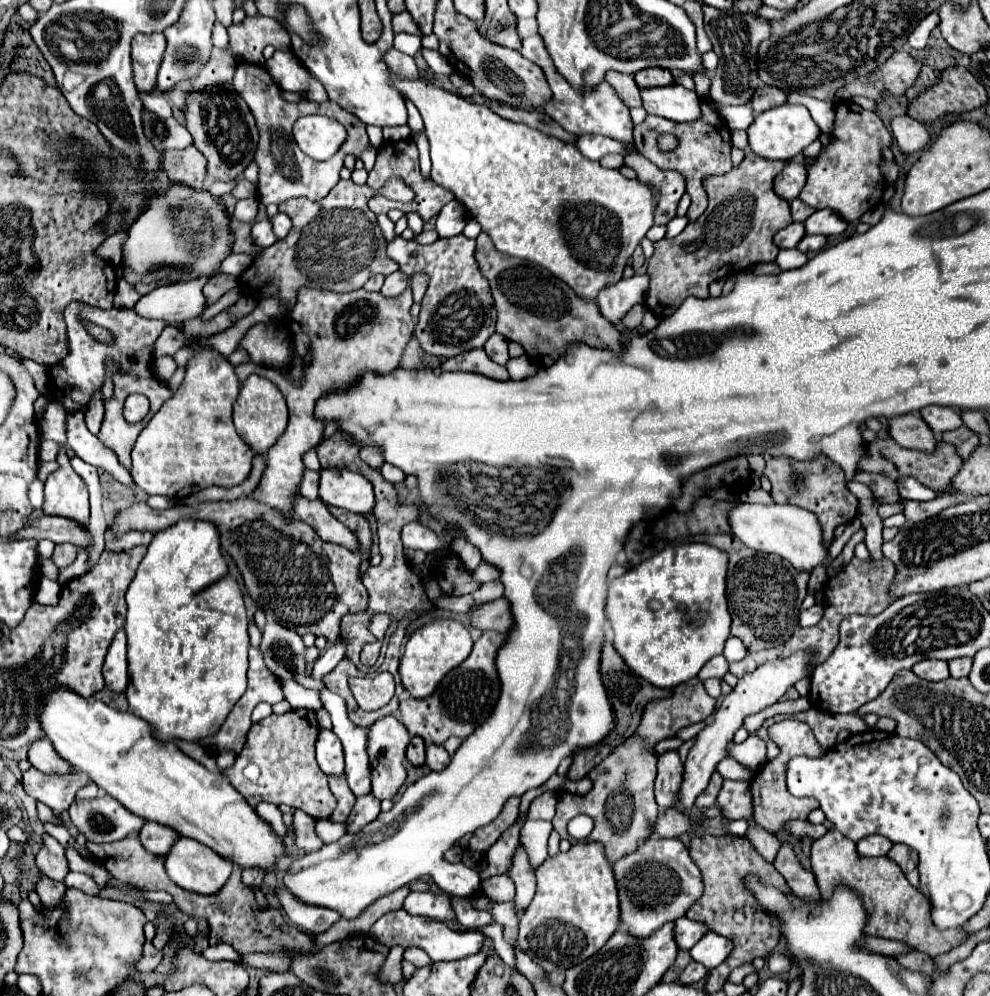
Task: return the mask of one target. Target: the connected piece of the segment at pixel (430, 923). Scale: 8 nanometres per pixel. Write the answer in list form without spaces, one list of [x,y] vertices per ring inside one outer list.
[[[403,909],[391,911],[391,913],[383,915],[381,919],[377,919],[377,923],[371,927],[369,935],[375,941],[381,941],[381,945],[385,945],[389,949],[395,947],[395,945],[401,945],[403,949],[407,949],[407,947],[419,947],[433,961],[459,961],[459,959],[465,959],[469,955],[475,955],[475,953],[479,953],[483,949],[485,939],[487,939],[487,935],[481,933],[481,931],[455,933],[455,931],[449,931],[447,925],[443,925],[443,923],[439,923],[435,919],[413,917],[407,911],[403,911]]]

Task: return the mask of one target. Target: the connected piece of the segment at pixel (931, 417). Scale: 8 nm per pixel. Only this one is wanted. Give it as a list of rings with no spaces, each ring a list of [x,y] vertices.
[[[927,405],[925,409],[921,409],[921,415],[927,421],[927,425],[933,429],[935,435],[941,435],[941,433],[951,431],[951,429],[959,429],[963,425],[959,413],[951,407]]]

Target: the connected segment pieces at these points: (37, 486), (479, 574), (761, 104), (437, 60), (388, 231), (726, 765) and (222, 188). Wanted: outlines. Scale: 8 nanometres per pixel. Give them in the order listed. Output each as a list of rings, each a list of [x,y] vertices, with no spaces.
[[[33,479],[33,483],[29,485],[29,501],[33,505],[33,511],[41,509],[41,503],[43,503],[43,483],[39,483],[39,479]]]
[[[481,561],[479,563],[479,567],[475,569],[475,573],[473,573],[475,577],[477,577],[477,581],[481,581],[481,583],[487,583],[487,581],[495,581],[495,579],[499,579],[499,569],[497,567],[493,567],[491,563],[487,563],[487,561]]]
[[[769,85],[757,87],[757,91],[755,91],[753,99],[751,99],[751,105],[753,105],[753,113],[755,115],[759,115],[759,113],[763,113],[767,109],[779,107],[783,103],[787,103],[787,95],[781,89],[769,87]]]
[[[423,49],[423,57],[427,61],[427,65],[437,73],[437,75],[451,75],[453,67],[449,65],[449,61],[445,61],[445,57],[441,57],[441,53],[431,51],[431,49]]]
[[[379,215],[379,217],[377,217],[377,221],[379,221],[381,229],[383,229],[385,239],[391,243],[391,241],[395,239],[395,223],[393,223],[393,221],[391,221],[387,215]]]
[[[725,757],[719,765],[717,765],[717,773],[723,779],[737,779],[737,781],[749,781],[749,773],[751,769],[745,765],[739,765],[735,759]]]
[[[229,181],[229,182],[216,182],[207,188],[207,190],[215,197],[220,197],[223,194],[231,193],[233,187],[235,187],[237,181]]]

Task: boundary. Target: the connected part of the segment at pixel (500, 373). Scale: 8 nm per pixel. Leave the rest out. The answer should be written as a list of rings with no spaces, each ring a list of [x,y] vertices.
[[[471,349],[469,353],[461,353],[457,357],[451,357],[447,359],[443,365],[441,365],[441,371],[465,371],[465,373],[479,373],[479,375],[485,375],[489,379],[497,379],[497,381],[507,381],[509,379],[509,373],[505,367],[493,363],[485,349]]]

